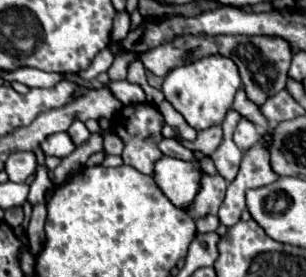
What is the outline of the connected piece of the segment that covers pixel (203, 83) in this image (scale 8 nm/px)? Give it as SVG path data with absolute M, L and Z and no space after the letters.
M220 55L204 57L196 63L176 67L164 77L164 83L162 83L162 93L166 101L196 131L202 131L212 125L222 125L222 121L226 119L226 113L232 109L232 101L238 89L240 89L240 75L234 61Z

